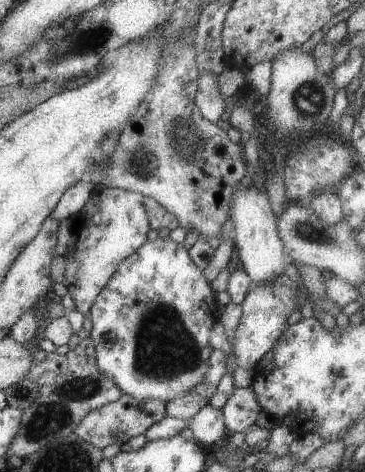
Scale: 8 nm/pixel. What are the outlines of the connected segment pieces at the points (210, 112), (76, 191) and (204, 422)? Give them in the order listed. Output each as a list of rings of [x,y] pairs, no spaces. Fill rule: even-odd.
[[[214,72],[199,74],[195,104],[198,106],[200,114],[212,124],[217,124],[222,114],[225,113],[226,102],[224,102],[224,96],[220,94],[218,80]]]
[[[88,179],[78,182],[78,184],[72,184],[62,194],[50,216],[61,223],[73,215],[77,216],[86,207],[86,200],[90,199],[96,188],[94,183]]]
[[[210,403],[190,418],[187,428],[192,430],[194,441],[201,447],[218,444],[229,436],[222,412]]]

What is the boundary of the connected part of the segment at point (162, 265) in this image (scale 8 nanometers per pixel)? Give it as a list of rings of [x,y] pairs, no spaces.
[[[169,237],[157,238],[156,240],[149,240],[144,242],[143,246],[140,246],[134,254],[130,254],[128,258],[124,258],[116,272],[110,276],[108,284],[102,288],[100,294],[96,298],[88,316],[91,317],[92,323],[94,324],[91,332],[91,338],[93,342],[97,344],[96,347],[96,364],[100,368],[100,372],[104,372],[106,376],[110,376],[116,386],[124,392],[124,395],[134,396],[138,400],[142,398],[152,398],[153,400],[162,400],[162,402],[171,402],[176,398],[187,396],[188,392],[200,384],[204,380],[204,374],[208,370],[208,358],[212,355],[213,348],[211,342],[215,339],[212,333],[212,325],[219,319],[220,305],[216,300],[215,293],[211,288],[211,284],[206,282],[206,278],[203,276],[203,271],[192,262],[192,258],[188,253],[188,250],[184,248],[183,244],[177,244]]]

